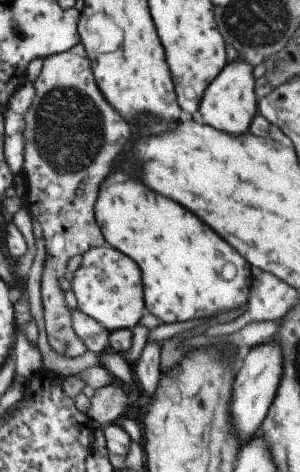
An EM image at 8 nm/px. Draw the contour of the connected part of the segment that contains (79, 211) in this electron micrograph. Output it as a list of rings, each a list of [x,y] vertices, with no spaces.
[[[80,43],[69,50],[43,59],[41,72],[32,83],[34,96],[23,121],[24,154],[21,174],[26,181],[26,194],[23,204],[29,214],[35,217],[41,228],[41,235],[45,241],[45,260],[41,274],[41,305],[45,321],[47,343],[53,352],[63,357],[81,356],[88,349],[83,342],[75,336],[70,320],[70,310],[64,302],[63,292],[58,288],[57,279],[63,277],[66,264],[70,257],[83,255],[94,247],[103,247],[106,241],[101,235],[101,230],[96,226],[94,218],[94,205],[99,186],[111,170],[113,160],[125,148],[129,140],[129,128],[125,122],[107,105],[101,97],[90,72],[89,60]]]

